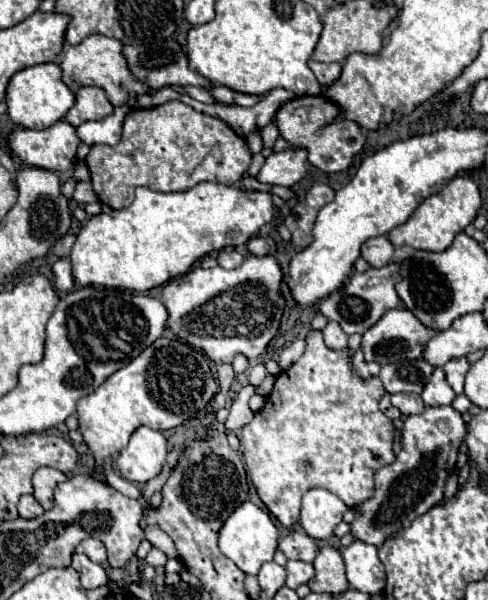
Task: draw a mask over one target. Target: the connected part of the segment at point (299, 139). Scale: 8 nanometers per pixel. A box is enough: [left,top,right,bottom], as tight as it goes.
[273,95,365,173]

